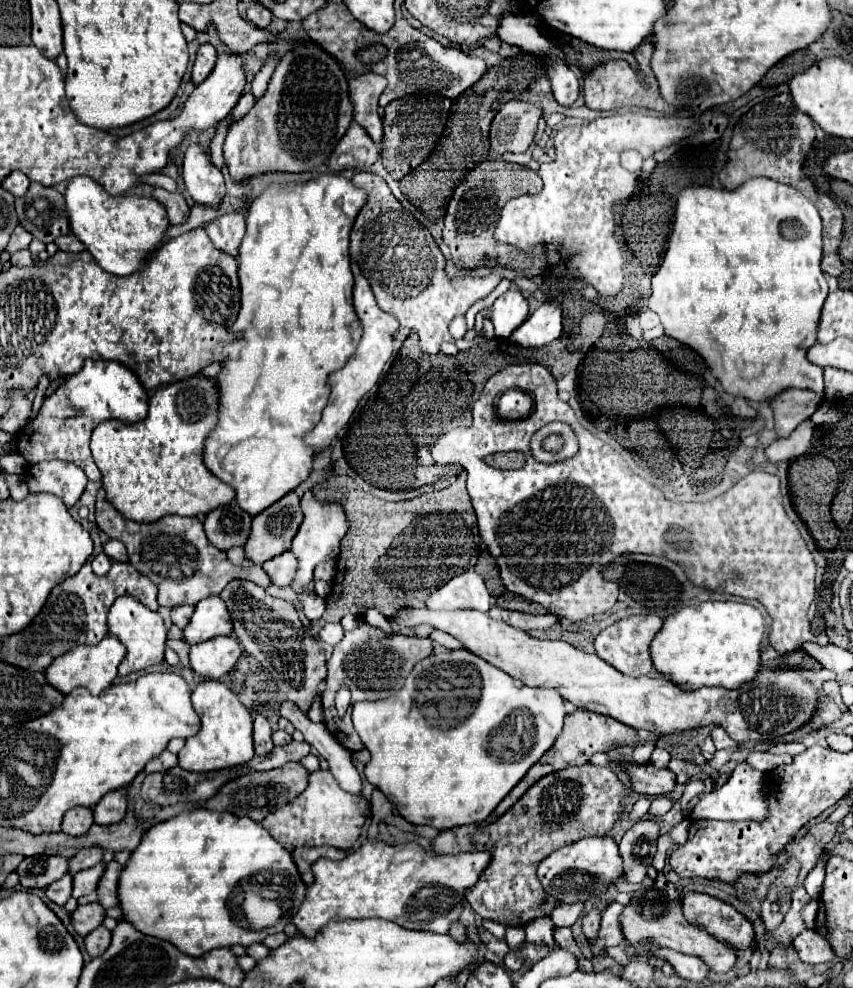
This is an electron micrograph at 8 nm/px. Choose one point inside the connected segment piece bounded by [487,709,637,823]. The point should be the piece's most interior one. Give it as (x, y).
(585, 733)

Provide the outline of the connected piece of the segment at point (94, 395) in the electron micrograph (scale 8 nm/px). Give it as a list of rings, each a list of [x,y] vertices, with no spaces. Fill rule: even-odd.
[[[87,359],[83,369],[71,377],[45,399],[37,419],[29,421],[19,431],[19,453],[31,463],[61,459],[81,467],[89,481],[101,481],[101,473],[91,457],[89,439],[93,429],[107,419],[137,423],[147,417],[149,397],[137,375],[117,361]]]

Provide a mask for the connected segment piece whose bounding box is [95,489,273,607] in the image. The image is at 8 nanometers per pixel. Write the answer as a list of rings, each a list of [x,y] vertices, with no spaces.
[[[99,489],[95,497],[95,521],[99,529],[111,539],[119,539],[121,543],[125,543],[129,563],[157,585],[159,605],[197,605],[197,601],[205,597],[219,595],[231,579],[249,579],[265,589],[273,585],[261,565],[249,565],[245,569],[233,565],[231,575],[231,561],[227,559],[227,553],[219,551],[207,541],[203,523],[197,517],[169,515],[155,523],[135,523],[125,519],[113,505],[109,505],[109,501],[105,499],[105,491]]]

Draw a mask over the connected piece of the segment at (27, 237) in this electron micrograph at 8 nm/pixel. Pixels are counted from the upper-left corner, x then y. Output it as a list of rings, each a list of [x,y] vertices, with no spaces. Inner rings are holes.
[[[17,225],[15,231],[13,231],[13,235],[11,235],[11,241],[7,245],[7,251],[9,253],[15,253],[19,249],[25,249],[25,247],[29,247],[31,239],[33,239],[33,235],[29,231],[25,231],[23,225]]]

